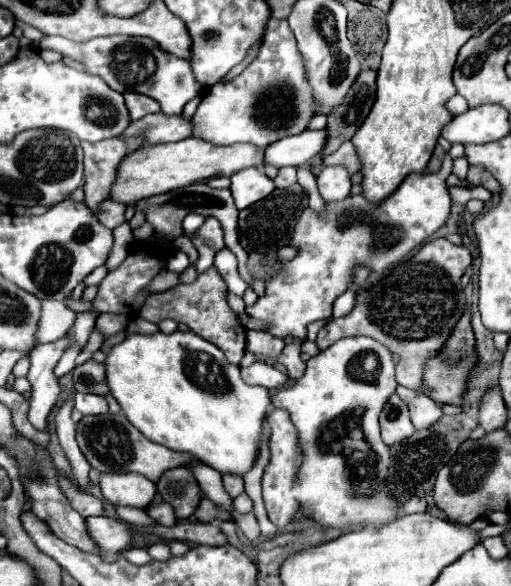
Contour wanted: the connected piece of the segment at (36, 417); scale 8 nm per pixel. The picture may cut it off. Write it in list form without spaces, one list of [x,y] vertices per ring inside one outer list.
[[[63,335],[61,339],[47,345],[37,345],[31,351],[31,369],[27,373],[27,379],[33,385],[33,395],[29,399],[29,421],[39,431],[47,429],[47,415],[59,399],[61,389],[53,373],[53,367],[57,365],[59,357],[65,353],[69,343],[69,335]]]

